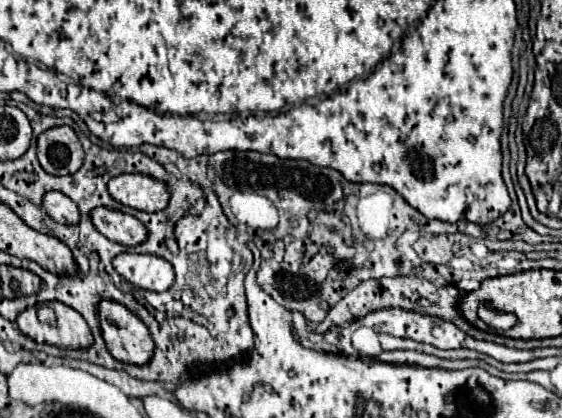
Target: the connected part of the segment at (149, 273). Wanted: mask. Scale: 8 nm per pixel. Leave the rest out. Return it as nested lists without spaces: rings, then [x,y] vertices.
[[[122,252],[112,260],[112,264],[124,280],[144,290],[164,292],[174,282],[174,268],[160,256]]]

